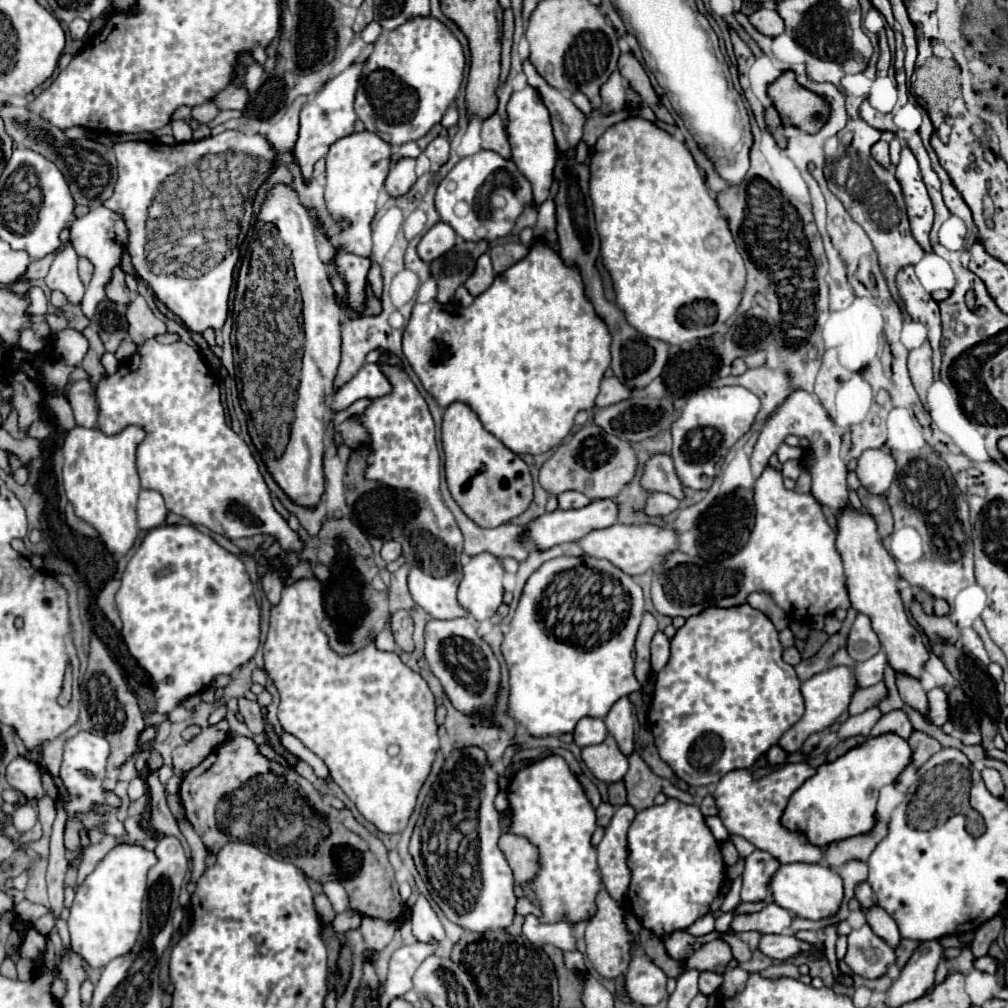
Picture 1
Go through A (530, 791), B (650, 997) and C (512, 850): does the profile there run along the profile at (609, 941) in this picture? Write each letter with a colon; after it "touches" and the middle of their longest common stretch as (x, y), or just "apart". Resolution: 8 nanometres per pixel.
A: touches (595, 903)
B: touches (628, 963)
C: apart

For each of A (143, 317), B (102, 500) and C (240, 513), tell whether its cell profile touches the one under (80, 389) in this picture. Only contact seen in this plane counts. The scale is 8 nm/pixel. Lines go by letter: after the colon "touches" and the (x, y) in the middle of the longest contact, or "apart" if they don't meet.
A: apart
B: touches (85, 426)
C: touches (98, 405)

